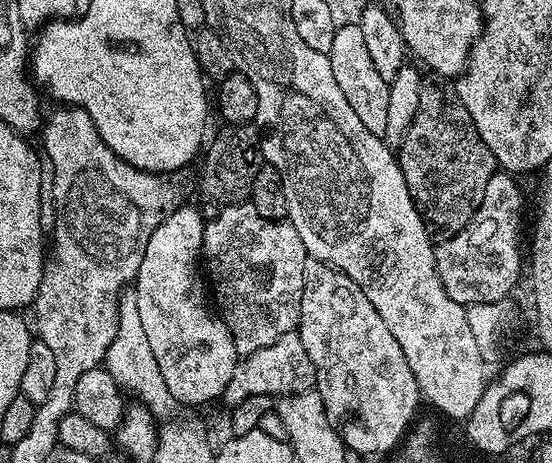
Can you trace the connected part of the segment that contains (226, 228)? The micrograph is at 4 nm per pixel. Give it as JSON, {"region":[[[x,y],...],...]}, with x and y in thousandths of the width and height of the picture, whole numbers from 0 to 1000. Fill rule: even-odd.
{"region":[[[455,434],[433,436],[406,454],[393,454],[371,477],[366,557],[373,568],[373,592],[380,603],[380,626],[388,637],[395,676],[406,698],[420,695],[413,715],[420,721],[429,767],[437,756],[467,760],[464,747],[482,752],[513,721],[531,719],[536,708],[529,695],[542,706],[536,626],[551,626],[543,616],[543,557],[560,557],[554,536],[543,540],[545,527],[547,510],[540,510],[527,479],[475,467],[475,458],[467,458],[467,449],[457,443]]]}

